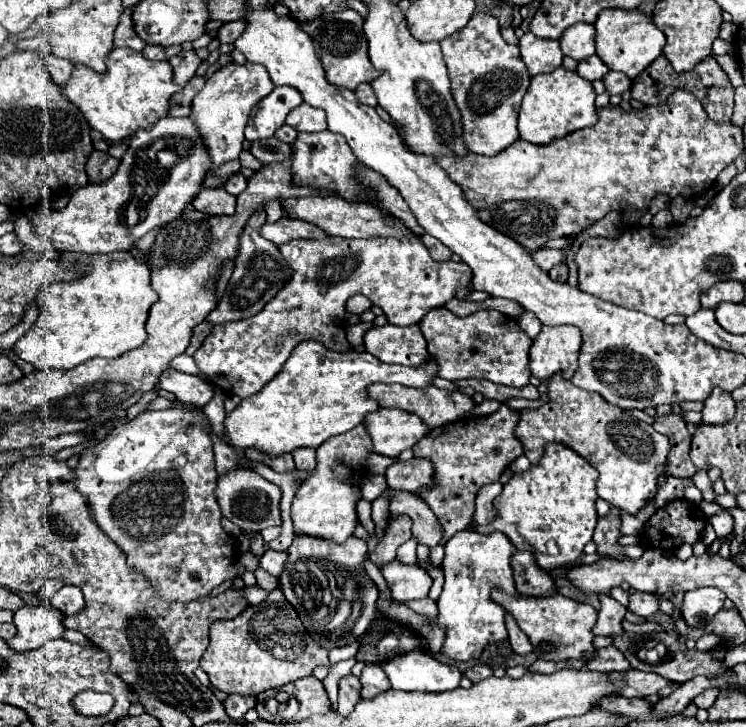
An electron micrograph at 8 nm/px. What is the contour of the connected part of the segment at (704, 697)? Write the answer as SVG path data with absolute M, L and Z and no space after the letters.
M706 689L704 693L700 693L696 699L694 699L694 703L698 705L698 707L704 707L704 709L708 709L712 703L714 703L714 699L720 695L720 691L718 689Z

